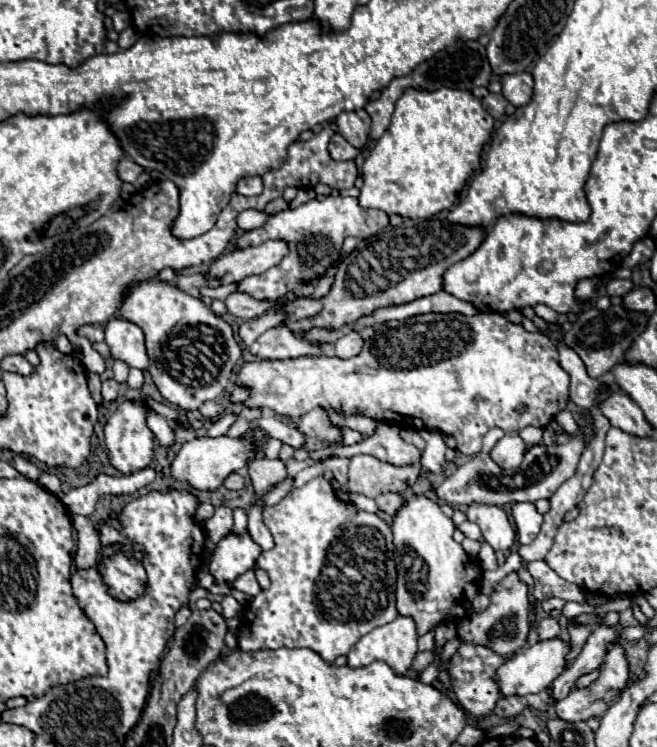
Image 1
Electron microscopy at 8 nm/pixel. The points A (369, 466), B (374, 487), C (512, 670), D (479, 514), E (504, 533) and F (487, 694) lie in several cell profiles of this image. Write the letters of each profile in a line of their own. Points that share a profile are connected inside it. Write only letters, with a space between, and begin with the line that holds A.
A B
C
D E
F

